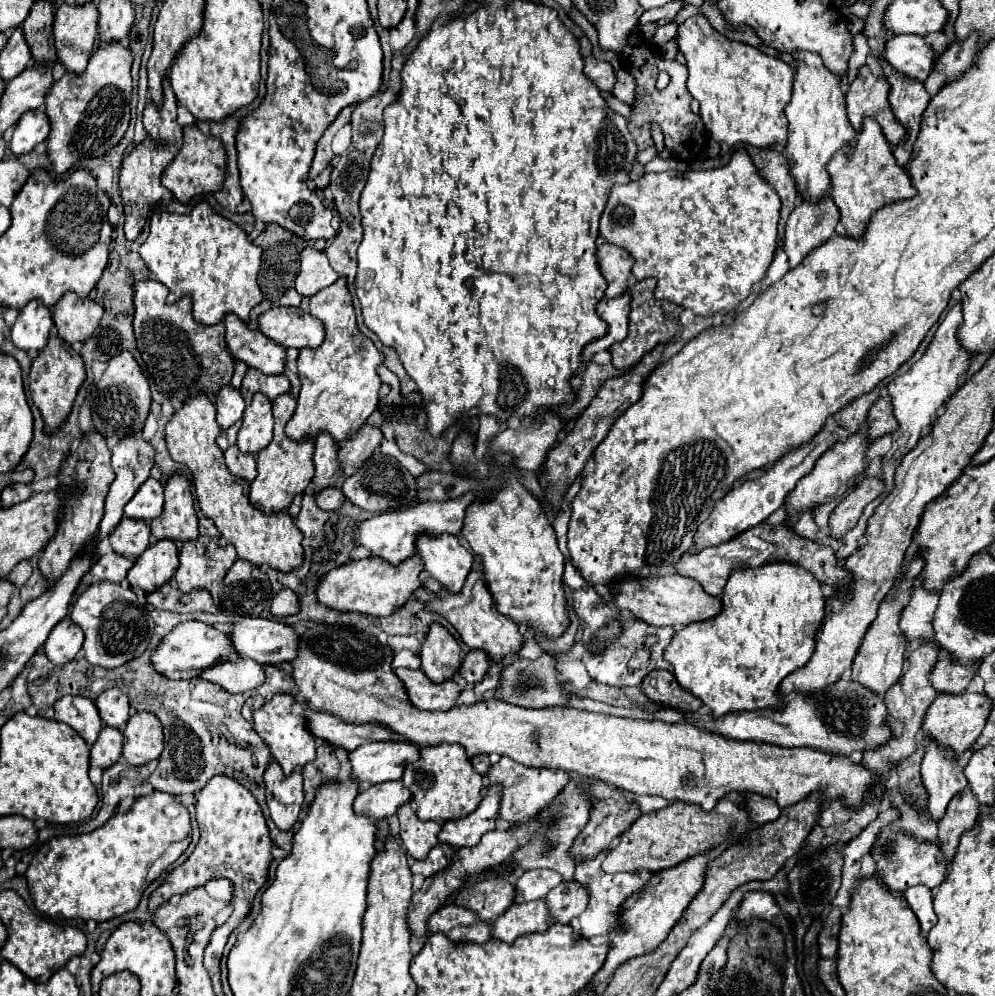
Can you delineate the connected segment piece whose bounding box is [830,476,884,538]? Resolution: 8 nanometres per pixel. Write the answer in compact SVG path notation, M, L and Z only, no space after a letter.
M862 478L856 488L836 506L836 510L830 516L830 528L832 528L832 536L838 538L844 532L848 532L850 528L856 526L858 518L862 516L864 508L876 500L880 494L884 492L884 480L882 478Z

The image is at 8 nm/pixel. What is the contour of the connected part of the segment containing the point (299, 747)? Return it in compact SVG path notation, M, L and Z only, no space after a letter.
M276 694L270 702L254 712L254 730L266 740L266 744L270 746L270 754L282 766L284 774L290 774L292 770L316 758L316 738L308 730L304 716L306 708L308 706L304 706L304 702L298 702L294 694Z

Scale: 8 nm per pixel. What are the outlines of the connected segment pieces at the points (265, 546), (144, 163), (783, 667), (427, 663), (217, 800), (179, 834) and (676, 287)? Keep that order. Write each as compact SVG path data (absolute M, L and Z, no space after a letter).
M206 394L188 398L180 410L166 424L166 444L174 462L184 464L190 470L194 480L198 506L200 510L214 520L216 528L220 530L220 546L232 544L238 552L238 558L248 560L256 566L268 564L280 572L290 572L302 564L302 532L296 528L294 520L288 512L264 512L254 508L248 500L250 484L232 476L224 464L222 450L216 446L216 438L220 436L222 428L216 422L216 408L208 400Z
M146 136L144 142L136 144L128 154L124 154L120 166L120 196L124 204L124 216L126 216L124 234L128 240L134 240L140 234L140 230L146 224L148 212L152 210L154 204L168 204L172 200L172 192L160 184L162 170L170 164L172 158L174 158L172 148L166 142L160 144L154 142L150 136Z
M768 562L768 564L762 564L758 568L736 568L730 572L730 578L722 590L722 610L718 616L710 618L710 620L704 620L704 622L694 622L694 624L688 624L684 626L682 630L678 630L672 638L672 642L668 644L666 652L664 652L664 658L672 664L672 670L674 670L674 676L678 680L678 684L692 692L694 696L698 696L706 706L712 708L712 716L720 716L720 714L728 714L728 712L740 712L740 710L758 710L758 708L774 708L776 704L782 702L780 694L778 694L778 686L780 682L790 674L794 672L796 668L802 668L804 664L808 664L808 660L812 658L812 652L816 650L816 640L814 640L814 632L816 632L816 626L820 624L820 620L824 618L824 594L822 594L822 586L820 582L802 566L794 564L794 562Z
M432 624L422 644L420 660L422 660L422 670L434 682L444 682L452 680L458 674L464 654L456 638L444 626Z
M214 776L200 790L196 798L196 820L202 836L200 842L196 844L196 850L188 856L184 864L180 864L168 874L162 886L158 886L152 892L148 906L150 912L156 912L156 906L164 904L172 894L182 894L182 890L192 890L198 884L206 884L212 876L224 876L234 884L236 888L236 894L232 898L234 912L222 926L218 926L212 932L210 944L206 946L208 974L214 976L214 980L220 980L220 958L222 958L224 944L230 932L248 916L252 906L250 902L268 880L268 866L272 862L272 838L256 798L242 784L238 784L228 776Z
M166 792L136 798L124 814L112 816L104 826L78 836L60 836L46 842L32 858L26 880L36 908L50 918L82 918L106 922L138 906L142 892L190 844L190 814Z
M742 148L742 150L732 154L730 164L726 164L722 168L716 168L716 170L702 170L702 172L690 170L686 174L678 172L678 170L666 170L666 172L660 172L660 174L644 174L640 180L630 180L624 186L614 184L610 188L610 198L608 198L608 204L604 208L602 220L600 220L600 236L606 242L610 242L614 246L620 246L620 248L628 250L634 256L636 262L634 262L632 274L636 276L636 280L644 280L644 278L656 278L658 280L656 290L654 290L654 296L658 300L670 300L670 302L674 302L674 304L678 304L682 308L690 308L696 316L714 316L720 310L734 312L734 308L750 296L752 286L758 280L764 278L764 274L766 274L766 270L768 270L768 266L770 266L770 262L774 258L778 220L780 220L780 198L774 192L774 188L760 176L760 172L754 166L750 154Z

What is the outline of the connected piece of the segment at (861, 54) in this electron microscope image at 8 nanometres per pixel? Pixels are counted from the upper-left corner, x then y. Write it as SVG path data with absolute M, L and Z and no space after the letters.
M860 33L854 36L854 52L850 56L847 70L849 84L855 79L860 67L866 64L866 59L869 54L870 49L864 34Z

